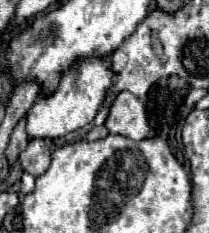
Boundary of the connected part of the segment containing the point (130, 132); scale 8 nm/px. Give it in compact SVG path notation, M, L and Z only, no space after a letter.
M121 92L115 98L105 126L111 134L121 134L131 140L155 138L155 130L147 122L143 104L131 92Z

